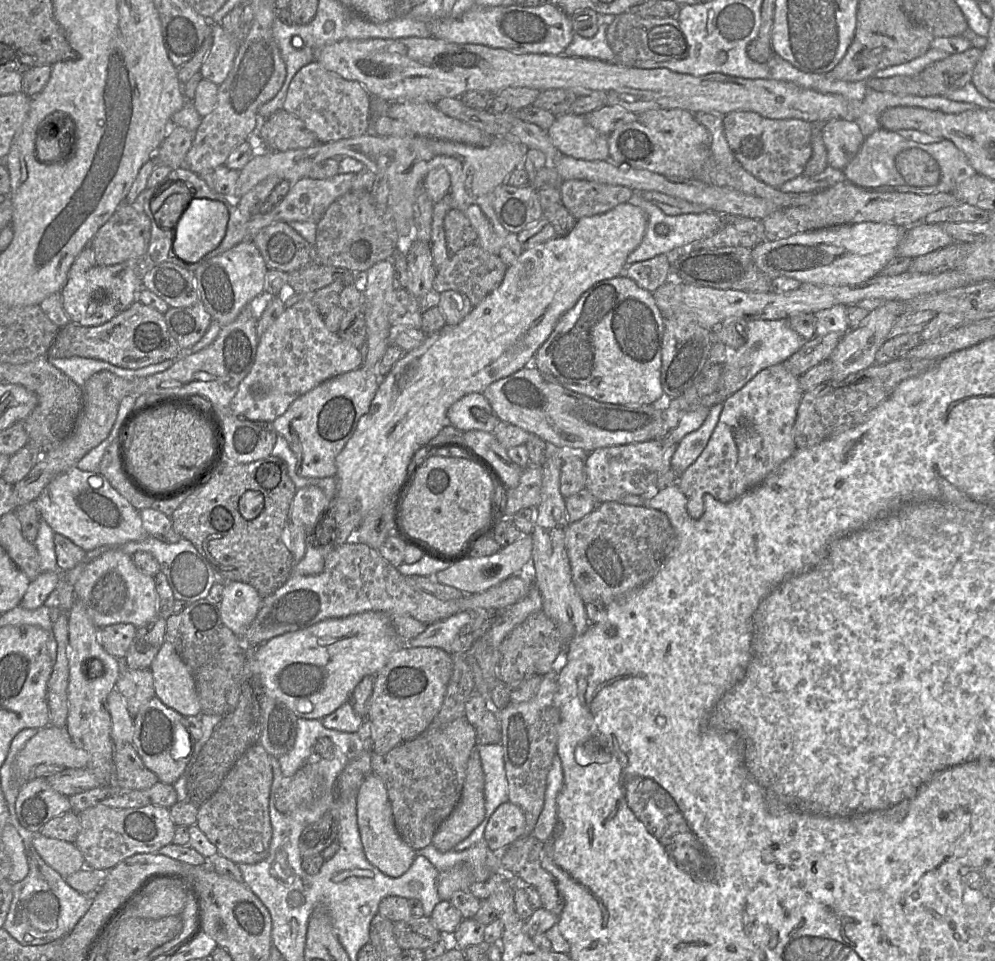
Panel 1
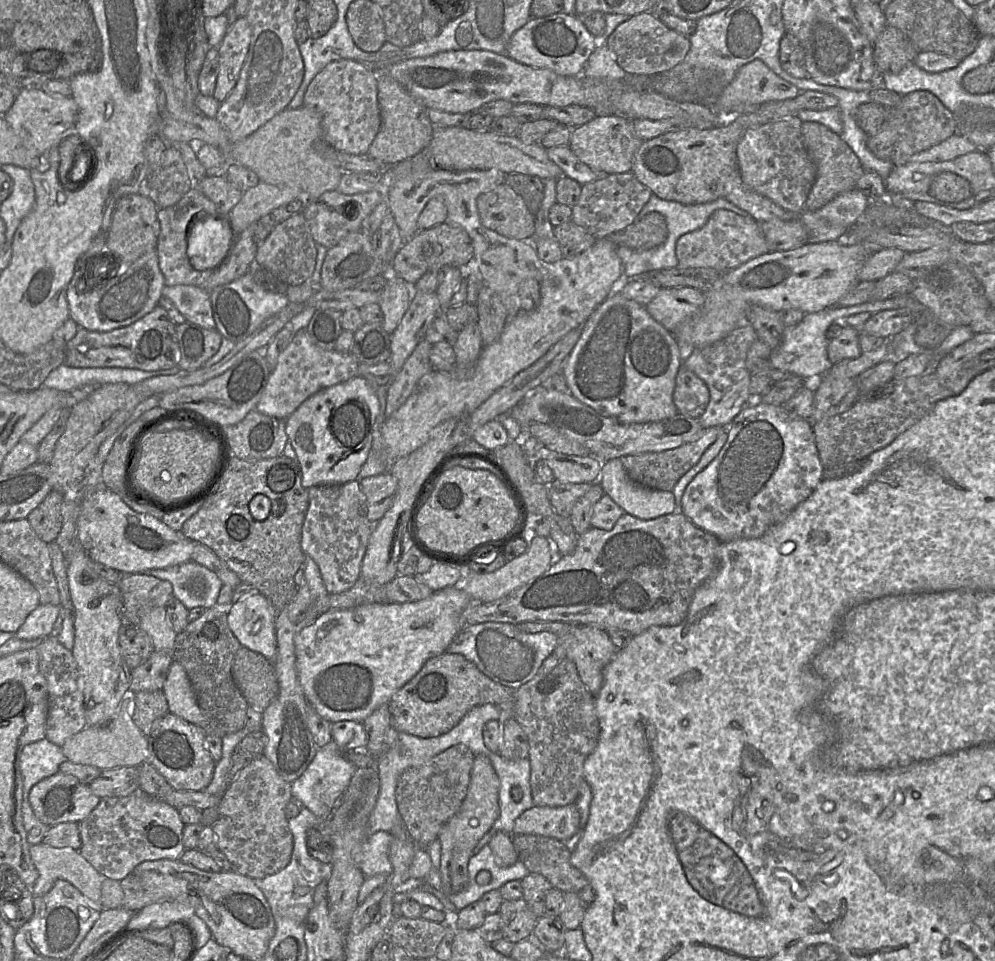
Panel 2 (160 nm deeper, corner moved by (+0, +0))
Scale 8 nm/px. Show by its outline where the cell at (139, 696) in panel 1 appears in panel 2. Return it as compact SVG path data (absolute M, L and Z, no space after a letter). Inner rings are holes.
M162 690L134 693L132 718L144 736L147 737L154 723L168 713L168 702Z

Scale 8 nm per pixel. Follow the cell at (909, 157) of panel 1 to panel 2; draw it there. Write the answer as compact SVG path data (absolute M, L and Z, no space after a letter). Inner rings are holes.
M951 172L938 174L928 192L947 203L959 203L972 195L970 182L964 177Z

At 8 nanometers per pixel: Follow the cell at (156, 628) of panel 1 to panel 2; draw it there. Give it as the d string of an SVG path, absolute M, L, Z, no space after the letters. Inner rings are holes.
M155 650L143 664L131 670L130 690L133 693L162 690L173 660L170 652Z

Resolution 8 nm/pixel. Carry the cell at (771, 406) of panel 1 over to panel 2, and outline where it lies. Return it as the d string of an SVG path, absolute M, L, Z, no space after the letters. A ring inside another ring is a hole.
M754 398L727 426L727 440L719 454L687 485L681 499L681 508L685 517L694 525L722 542L757 538L807 500L823 475L824 467L810 420L790 414L783 406L766 404Z

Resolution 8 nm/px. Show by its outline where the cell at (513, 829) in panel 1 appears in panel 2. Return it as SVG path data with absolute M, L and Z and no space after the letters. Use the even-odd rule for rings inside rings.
M575 804L563 807L534 806L516 820L512 834L533 834L567 842L581 831L580 814Z

